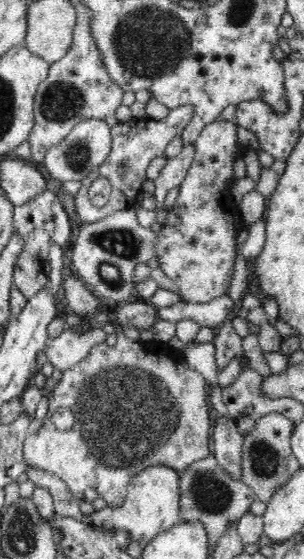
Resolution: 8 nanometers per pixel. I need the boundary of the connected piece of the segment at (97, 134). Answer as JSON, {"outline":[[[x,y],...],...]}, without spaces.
{"outline":[[[88,119],[78,122],[57,146],[48,150],[44,158],[44,168],[52,178],[62,182],[82,180],[90,170],[101,167],[112,150],[112,130],[104,119]]]}

